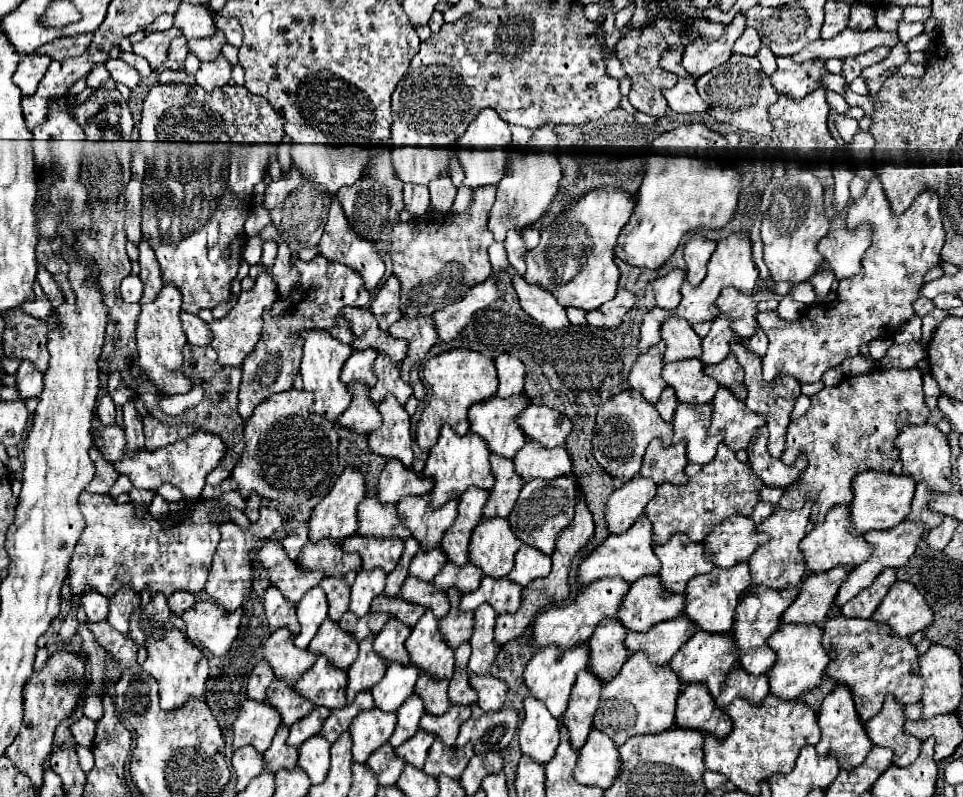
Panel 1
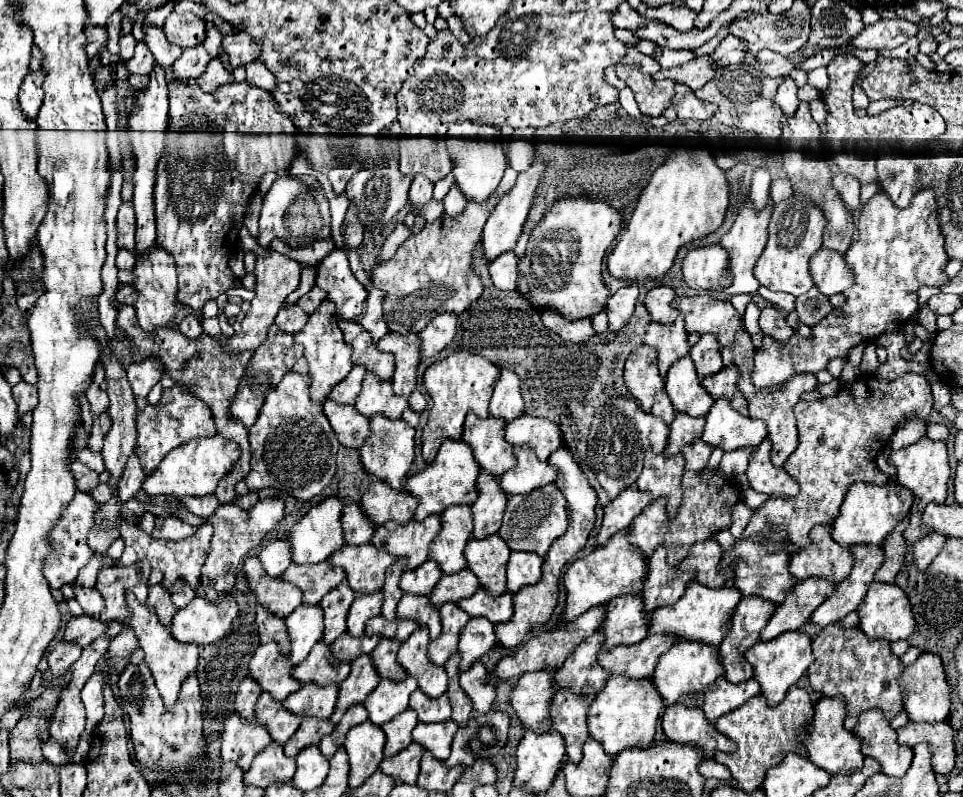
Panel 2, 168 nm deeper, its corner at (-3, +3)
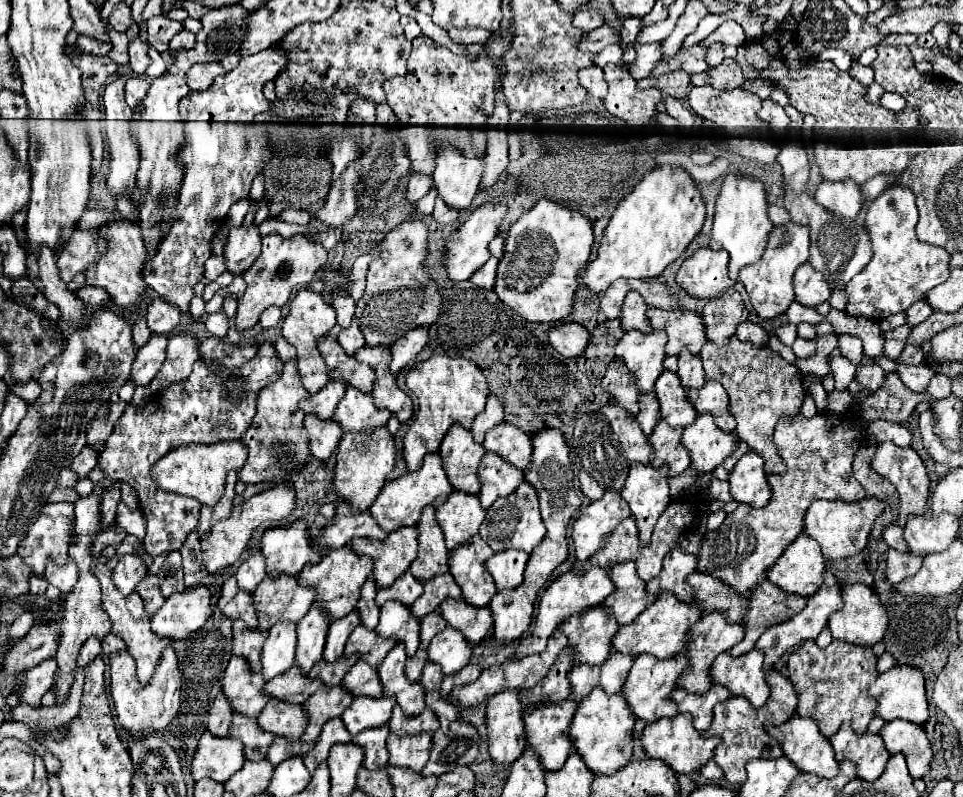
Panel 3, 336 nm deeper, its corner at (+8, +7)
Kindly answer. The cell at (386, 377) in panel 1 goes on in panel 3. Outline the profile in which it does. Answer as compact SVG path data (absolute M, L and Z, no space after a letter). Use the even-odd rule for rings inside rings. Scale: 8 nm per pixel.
M347 387L345 397L339 401L333 419L341 423L343 431L371 431L373 427L385 425L389 421L389 411L381 411L371 395L361 395L361 391L353 391Z

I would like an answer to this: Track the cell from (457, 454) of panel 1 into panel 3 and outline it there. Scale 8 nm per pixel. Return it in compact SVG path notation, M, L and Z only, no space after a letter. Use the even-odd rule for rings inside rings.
M429 453L429 455L425 455L421 469L409 471L409 473L401 475L399 479L385 483L385 487L381 489L381 495L369 507L369 511L385 531L395 531L405 525L415 525L423 507L443 505L451 491L453 491L453 487L449 487L449 479L445 479L445 469L441 467L441 455Z

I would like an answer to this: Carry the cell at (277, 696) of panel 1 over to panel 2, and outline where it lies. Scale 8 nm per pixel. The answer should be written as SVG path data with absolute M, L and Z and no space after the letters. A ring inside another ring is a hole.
M260 695L256 709L254 709L254 723L262 725L268 729L272 741L276 741L278 745L284 745L298 729L302 719L296 719L296 715L288 715L288 711L284 711L284 707L280 707L280 703L272 703L272 699L268 699L268 695Z

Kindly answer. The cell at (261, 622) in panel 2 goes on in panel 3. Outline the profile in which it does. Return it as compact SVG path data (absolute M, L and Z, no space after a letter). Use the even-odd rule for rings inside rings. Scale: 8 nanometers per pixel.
M241 619L233 621L233 655L241 655L245 657L253 671L261 671L261 647L265 643L265 635L269 631L257 631L257 629L249 629L245 627L245 623L241 623Z

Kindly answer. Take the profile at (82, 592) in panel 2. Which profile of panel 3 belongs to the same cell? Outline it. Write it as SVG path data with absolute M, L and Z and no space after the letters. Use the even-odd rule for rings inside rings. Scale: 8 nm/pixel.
M69 561L63 567L47 563L47 567L45 567L45 579L51 585L55 585L57 589L61 589L63 595L69 595L69 591L73 591L73 587L77 583L77 565L73 561Z

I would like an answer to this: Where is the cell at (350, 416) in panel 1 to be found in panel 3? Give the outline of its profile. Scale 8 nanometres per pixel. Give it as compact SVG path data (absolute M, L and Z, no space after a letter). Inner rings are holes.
M317 415L305 417L305 429L309 433L311 455L321 461L325 461L333 455L333 451L337 449L339 441L343 437L343 431L341 431L341 427L337 427L337 423L317 419Z

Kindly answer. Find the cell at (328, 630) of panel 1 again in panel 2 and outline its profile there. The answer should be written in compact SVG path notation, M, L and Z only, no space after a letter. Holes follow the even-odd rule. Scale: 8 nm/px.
M318 641L310 655L292 669L292 677L304 683L316 683L316 685L332 685L342 683L350 673L348 663L332 663L330 647L324 647L322 641Z

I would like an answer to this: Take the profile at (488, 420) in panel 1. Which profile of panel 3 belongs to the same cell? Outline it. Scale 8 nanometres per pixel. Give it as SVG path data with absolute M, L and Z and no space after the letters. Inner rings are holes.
M453 423L439 447L439 455L443 459L445 473L453 489L465 493L477 493L481 489L481 479L477 479L477 467L485 453L487 451L483 445L473 443L473 435L469 435L469 429Z

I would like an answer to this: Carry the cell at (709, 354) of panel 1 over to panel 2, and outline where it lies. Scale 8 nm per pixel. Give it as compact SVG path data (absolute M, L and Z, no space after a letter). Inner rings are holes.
M712 335L700 337L700 341L690 351L690 359L696 365L696 373L700 375L700 379L716 375L722 369L718 343L716 343L716 339L712 339Z

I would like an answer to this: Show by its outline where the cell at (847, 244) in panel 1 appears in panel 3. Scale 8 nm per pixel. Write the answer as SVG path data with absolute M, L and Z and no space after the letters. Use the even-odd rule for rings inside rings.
M807 261L801 267L797 267L795 277L793 277L793 287L795 287L797 303L801 303L805 307L815 307L815 305L819 305L831 297L829 283Z

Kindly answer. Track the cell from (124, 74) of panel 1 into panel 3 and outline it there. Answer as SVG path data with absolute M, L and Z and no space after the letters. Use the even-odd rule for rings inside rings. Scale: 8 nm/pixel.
M129 79L127 85L125 85L127 103L131 107L135 107L137 103L141 103L143 97L145 97L145 93L147 93L147 87L149 87L149 83L145 79Z

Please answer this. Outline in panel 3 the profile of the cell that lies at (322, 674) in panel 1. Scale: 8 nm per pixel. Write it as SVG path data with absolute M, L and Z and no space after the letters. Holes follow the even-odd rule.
M269 699L257 717L257 723L261 729L273 735L299 739L305 731L305 723L309 723L309 713L305 707L289 707L289 703L277 703L277 699Z

